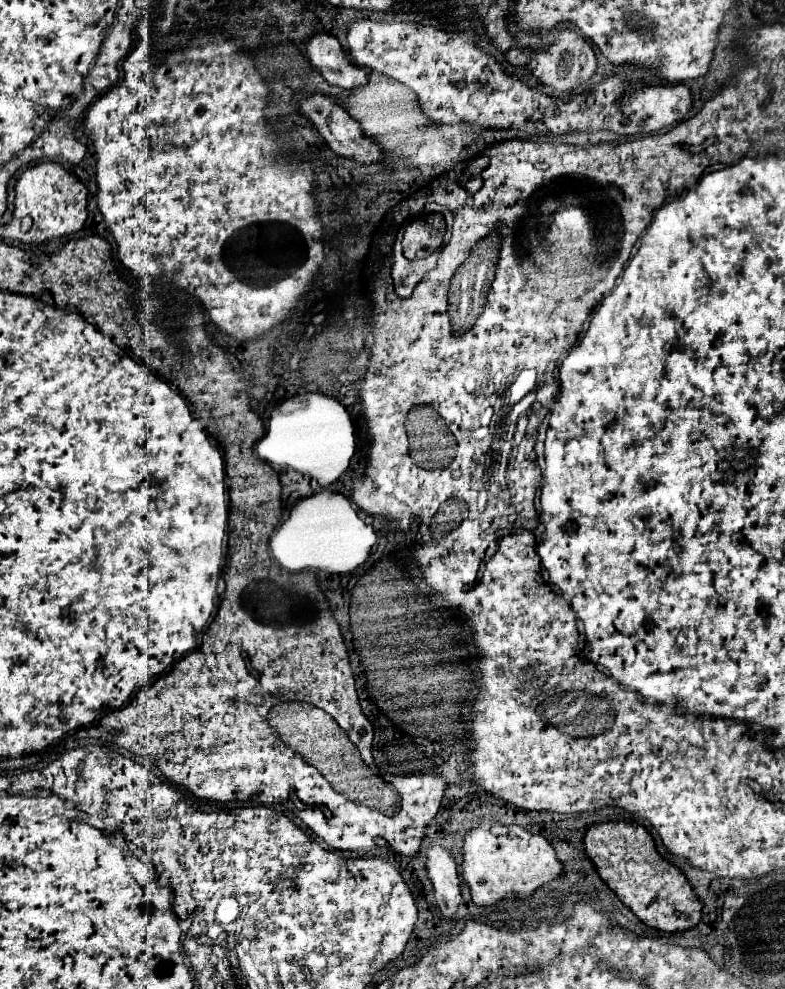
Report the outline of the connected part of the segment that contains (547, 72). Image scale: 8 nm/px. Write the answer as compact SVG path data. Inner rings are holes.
M561 27L557 31L557 41L553 45L549 45L547 51L535 53L533 61L537 63L537 67L531 67L533 75L537 75L541 79L541 83L551 85L557 91L571 91L571 89L579 87L593 75L595 65L597 65L593 47L575 29L569 29L569 27Z

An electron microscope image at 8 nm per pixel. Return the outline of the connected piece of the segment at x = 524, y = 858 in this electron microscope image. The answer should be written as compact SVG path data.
M481 821L479 827L471 829L463 837L463 879L471 889L471 897L475 905L493 905L503 897L529 897L537 887L543 883L549 883L557 875L563 873L563 867L559 859L555 857L555 849L543 835L533 835L525 831L519 825L507 825L507 833L503 835L493 835L491 831L491 821Z

